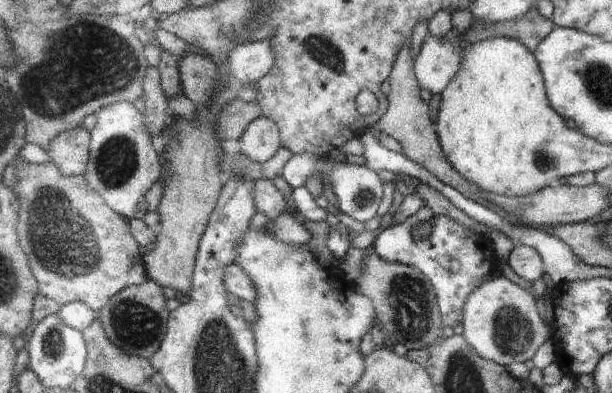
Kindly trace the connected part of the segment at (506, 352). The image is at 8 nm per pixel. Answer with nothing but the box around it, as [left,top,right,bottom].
[462,276,550,367]

